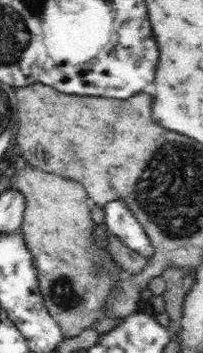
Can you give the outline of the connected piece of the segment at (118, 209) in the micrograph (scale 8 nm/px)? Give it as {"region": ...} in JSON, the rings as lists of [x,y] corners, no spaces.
{"region":[[[114,201],[106,204],[104,208],[105,220],[110,231],[118,236],[120,241],[149,260],[155,255],[155,249],[145,232],[143,225],[135,218],[134,214],[124,207],[124,203]]]}

